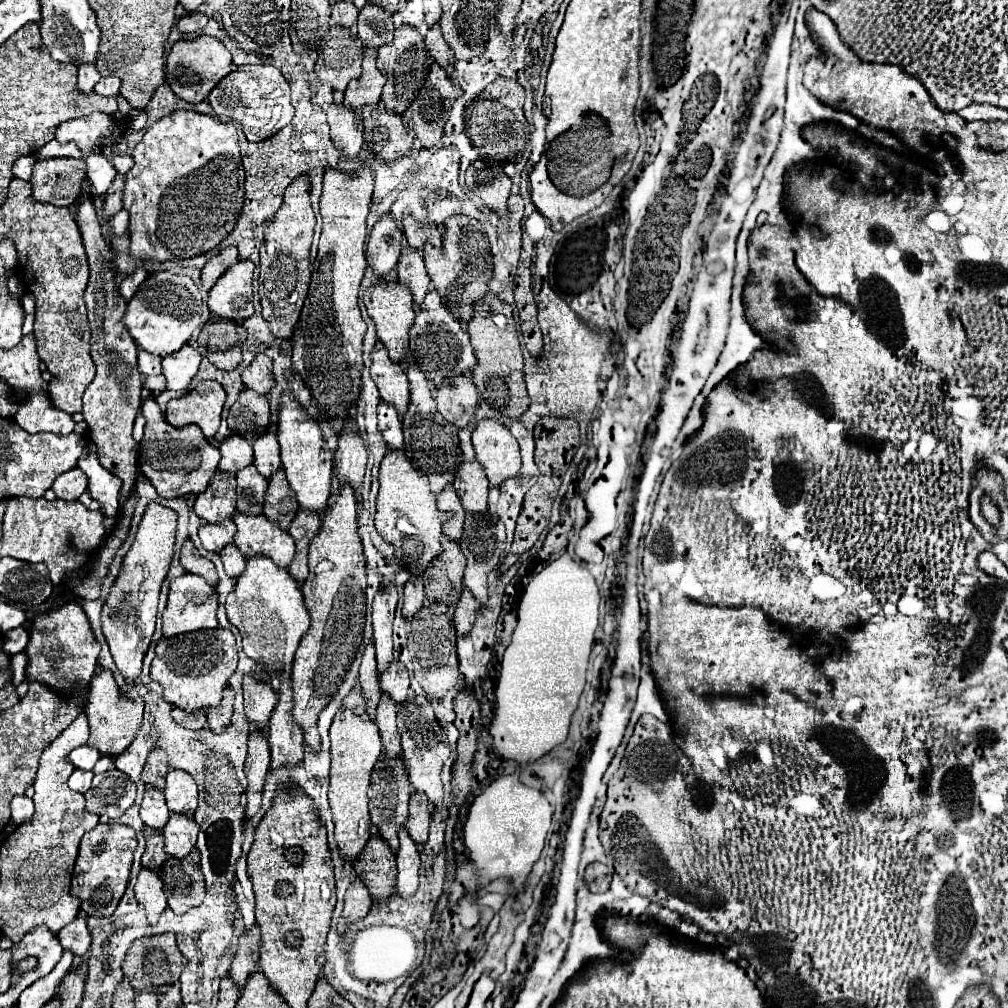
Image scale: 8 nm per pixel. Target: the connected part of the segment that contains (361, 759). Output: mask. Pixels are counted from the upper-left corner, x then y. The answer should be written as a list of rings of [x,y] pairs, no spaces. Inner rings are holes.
[[[353,687],[337,709],[331,729],[331,783],[329,783],[329,803],[335,819],[335,841],[345,859],[355,859],[363,845],[369,841],[369,811],[367,811],[367,789],[369,777],[375,761],[381,755],[381,739],[377,725],[369,719],[365,711],[365,701],[361,687]]]

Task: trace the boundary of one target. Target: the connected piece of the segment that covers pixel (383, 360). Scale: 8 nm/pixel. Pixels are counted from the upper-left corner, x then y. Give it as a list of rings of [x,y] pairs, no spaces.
[[[381,343],[375,345],[371,351],[369,373],[379,387],[381,399],[395,405],[399,415],[405,415],[409,405],[409,385],[407,385],[405,369],[389,359],[389,353]]]

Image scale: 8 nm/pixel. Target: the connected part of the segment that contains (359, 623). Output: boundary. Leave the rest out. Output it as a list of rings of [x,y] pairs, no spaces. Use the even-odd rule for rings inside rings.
[[[339,483],[333,493],[333,505],[321,513],[321,527],[309,545],[309,575],[301,583],[305,605],[311,613],[311,627],[301,637],[293,659],[293,717],[301,725],[305,743],[319,749],[317,717],[331,701],[339,687],[339,669],[345,669],[345,659],[361,645],[365,627],[365,557],[357,533],[357,501],[349,483]]]

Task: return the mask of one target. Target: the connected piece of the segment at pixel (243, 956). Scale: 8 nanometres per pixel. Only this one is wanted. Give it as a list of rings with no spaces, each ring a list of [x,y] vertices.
[[[253,927],[251,931],[245,931],[241,933],[239,937],[239,945],[237,945],[237,951],[235,951],[235,957],[231,961],[231,969],[229,969],[229,975],[233,977],[233,981],[243,987],[247,977],[259,969],[259,947],[257,947],[257,941],[259,941],[259,927]]]

